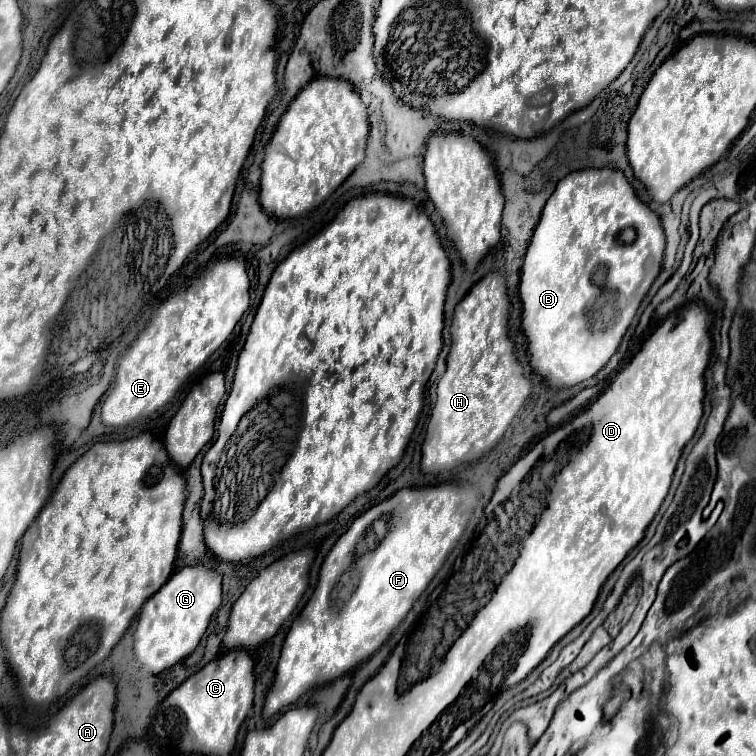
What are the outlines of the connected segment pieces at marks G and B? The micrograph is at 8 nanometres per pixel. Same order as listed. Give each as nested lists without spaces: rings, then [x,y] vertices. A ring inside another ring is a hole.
[[[204,564],[186,566],[170,576],[170,580],[146,600],[138,616],[138,628],[134,632],[134,654],[136,660],[150,670],[160,674],[172,668],[176,662],[196,650],[204,636],[212,614],[218,610],[222,600],[222,576]]]
[[[590,168],[590,170],[582,170],[582,172],[572,172],[568,174],[564,180],[560,180],[556,184],[556,190],[554,194],[550,196],[550,200],[546,202],[544,210],[542,210],[542,218],[532,234],[532,240],[530,240],[530,246],[526,250],[526,256],[524,256],[524,266],[522,266],[522,274],[520,274],[520,300],[522,300],[522,328],[524,328],[524,334],[528,338],[528,352],[530,352],[530,364],[534,368],[536,374],[544,376],[548,380],[550,386],[554,388],[570,388],[570,386],[576,386],[588,378],[592,378],[610,358],[612,354],[618,350],[618,344],[626,332],[626,328],[630,326],[642,298],[646,296],[646,292],[650,290],[652,282],[656,280],[658,272],[660,272],[660,266],[662,266],[662,256],[664,256],[664,230],[662,230],[662,224],[660,224],[660,218],[644,204],[636,198],[632,186],[628,184],[628,180],[624,178],[624,174],[620,170],[614,170],[614,168],[602,168],[602,170],[596,170],[596,168]],[[624,228],[636,228],[638,236],[632,244],[624,244],[620,242],[620,232]],[[606,268],[606,280],[604,280],[604,286],[596,286],[592,282],[596,270],[602,270]]]

